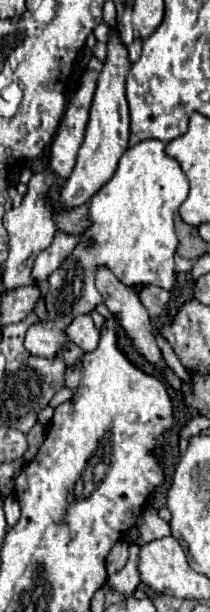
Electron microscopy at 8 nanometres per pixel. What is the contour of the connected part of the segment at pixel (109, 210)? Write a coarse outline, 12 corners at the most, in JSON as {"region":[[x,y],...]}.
{"region":[[167,142],[129,148],[91,198],[93,238],[49,276],[25,348],[51,358],[125,286],[175,284],[173,216],[189,182]]}

